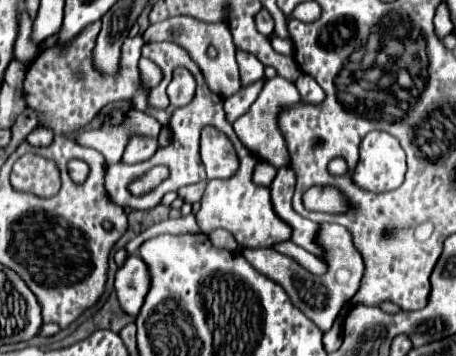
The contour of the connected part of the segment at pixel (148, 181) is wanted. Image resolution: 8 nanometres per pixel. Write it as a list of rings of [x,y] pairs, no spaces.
[[[154,166],[150,168],[144,176],[136,178],[132,184],[130,184],[130,190],[134,196],[140,196],[140,194],[148,194],[150,190],[154,190],[160,182],[164,182],[168,178],[168,168],[166,166]]]

